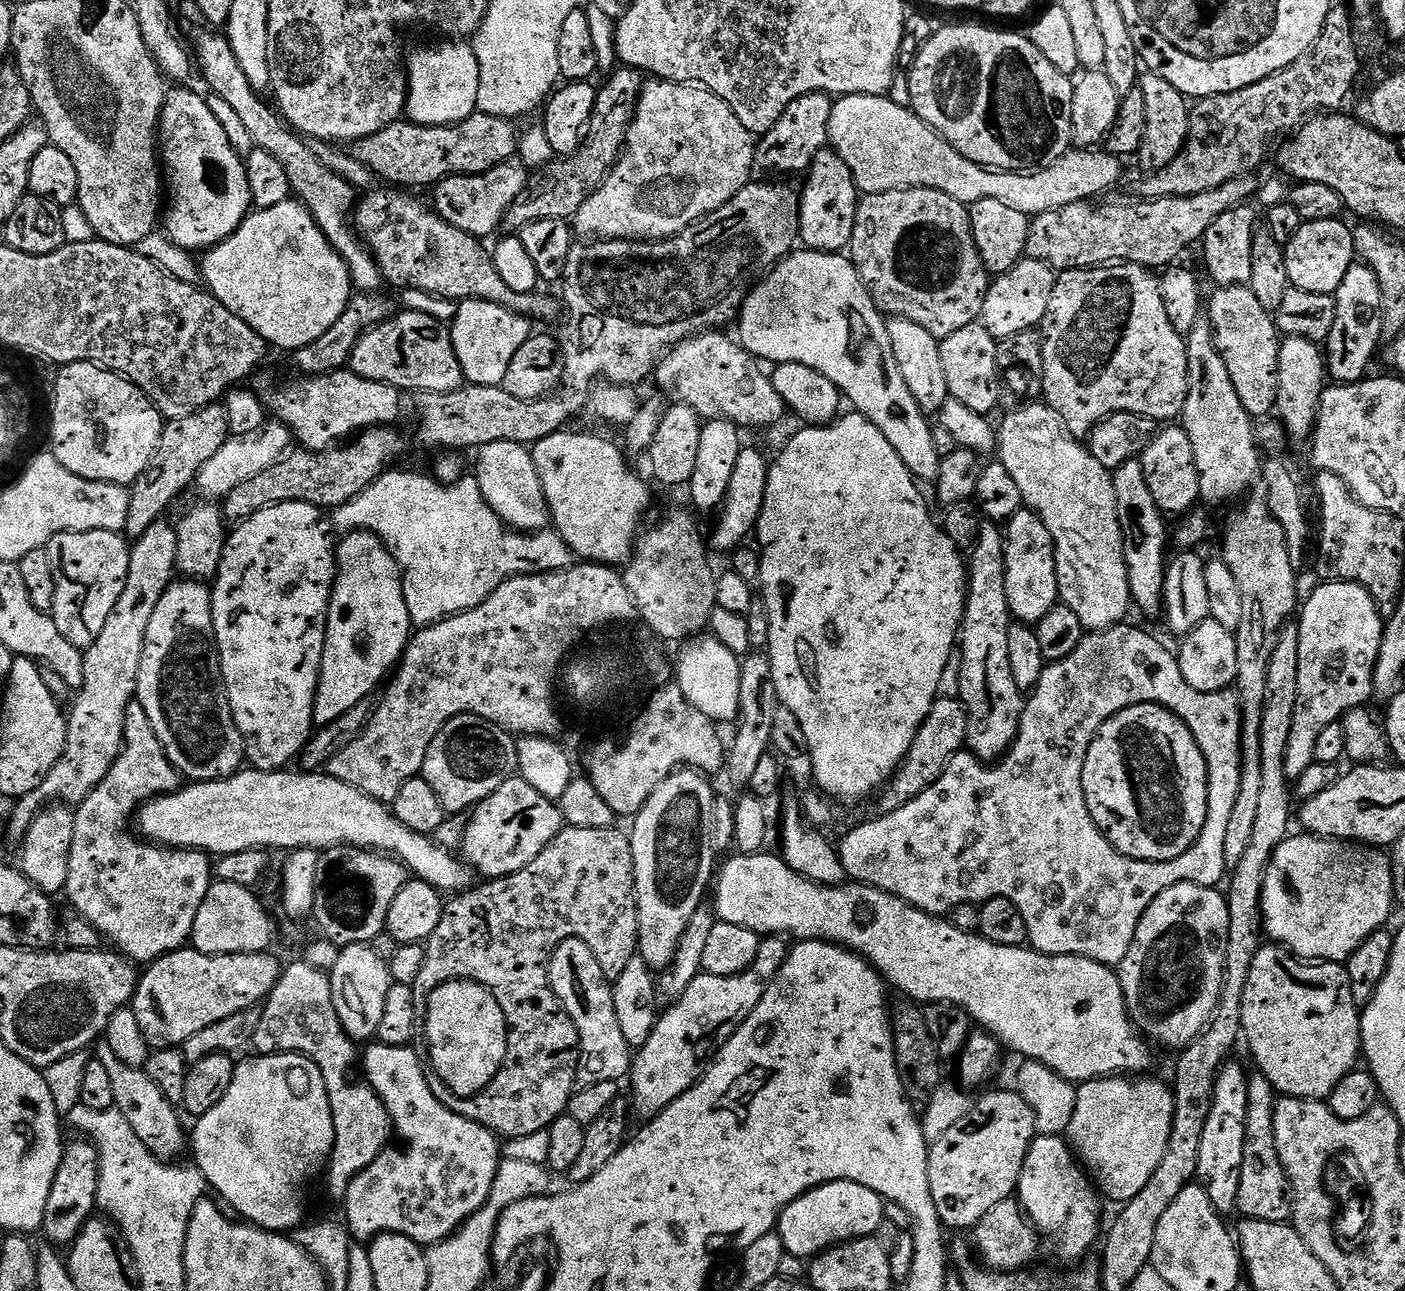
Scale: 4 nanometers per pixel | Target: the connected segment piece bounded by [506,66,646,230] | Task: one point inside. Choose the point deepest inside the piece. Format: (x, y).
(577, 178)

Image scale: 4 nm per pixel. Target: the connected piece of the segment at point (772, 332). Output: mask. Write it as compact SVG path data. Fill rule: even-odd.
M793 251L753 288L740 311L739 324L739 343L750 355L761 362L769 360L772 366L798 362L802 366L810 366L810 370L818 370L818 374L826 374L826 378L838 386L841 397L847 403L849 400L859 415L866 417L871 424L878 426L878 430L882 430L882 434L886 434L886 442L898 450L898 458L906 462L912 476L936 481L942 458L938 450L934 450L933 425L928 424L929 417L918 406L918 402L914 402L914 394L910 394L910 389L906 387L906 378L902 378L902 370L898 370L898 362L894 359L894 346L890 346L885 317L868 293L868 285L858 274L856 265L847 255Z

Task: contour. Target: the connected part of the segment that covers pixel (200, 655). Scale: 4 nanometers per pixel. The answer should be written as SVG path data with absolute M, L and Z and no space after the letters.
M180 578L169 584L158 602L150 626L146 628L146 642L142 650L142 666L138 670L136 700L142 706L150 726L162 742L164 753L181 777L188 782L218 782L230 778L245 767L244 739L232 717L228 691L220 669L220 652L216 649L216 627L212 613L212 590L207 583Z

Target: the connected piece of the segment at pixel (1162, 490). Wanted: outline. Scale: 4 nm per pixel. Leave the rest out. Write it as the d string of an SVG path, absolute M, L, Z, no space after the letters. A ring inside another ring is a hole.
M1164 426L1160 433L1153 435L1140 455L1140 465L1150 485L1150 494L1158 510L1165 517L1183 518L1201 503L1198 462L1194 462L1194 446L1190 446L1190 434L1182 426Z

